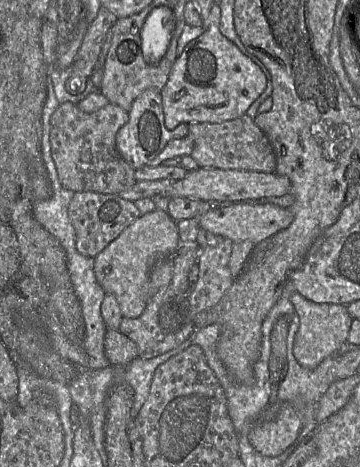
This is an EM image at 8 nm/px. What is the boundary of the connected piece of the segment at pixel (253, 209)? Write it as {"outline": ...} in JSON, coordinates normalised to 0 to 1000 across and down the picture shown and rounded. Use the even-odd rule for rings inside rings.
{"outline":[[[661,430],[631,443],[581,450],[556,463],[550,478],[553,488],[617,510],[639,512],[647,520],[697,516],[711,525],[775,495],[794,490],[814,469],[814,456],[797,445],[753,435],[700,437]]]}

